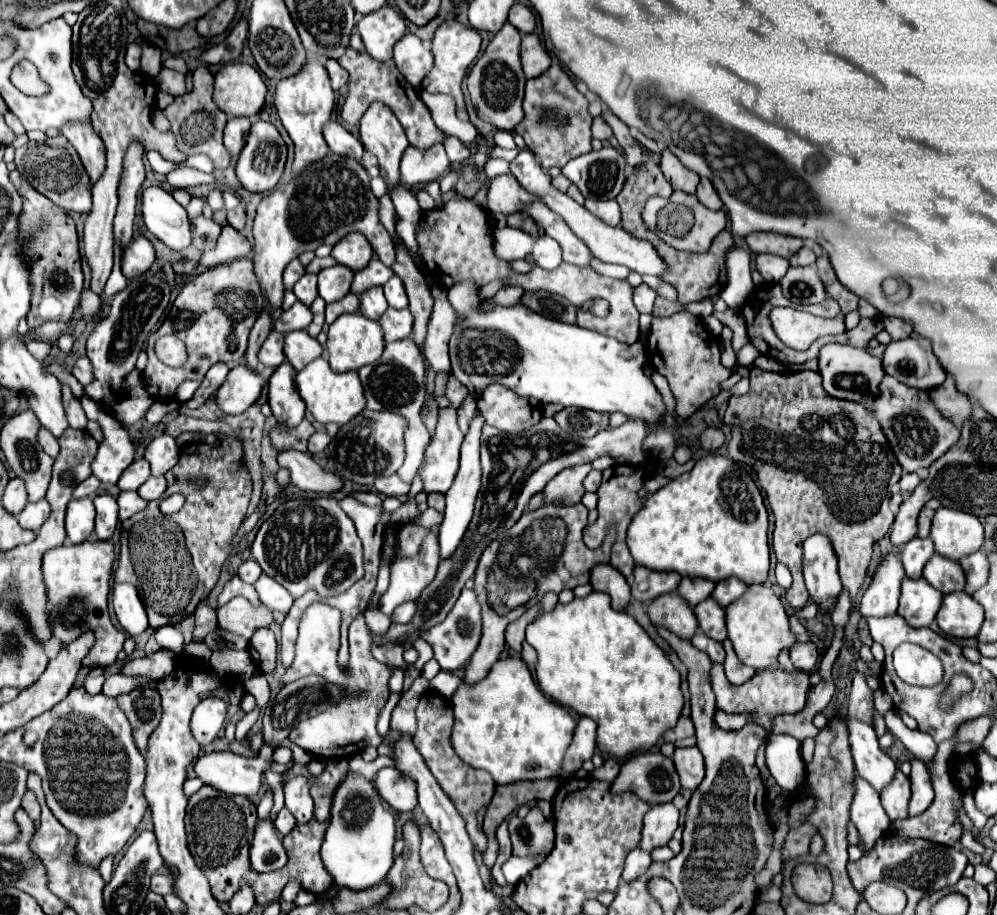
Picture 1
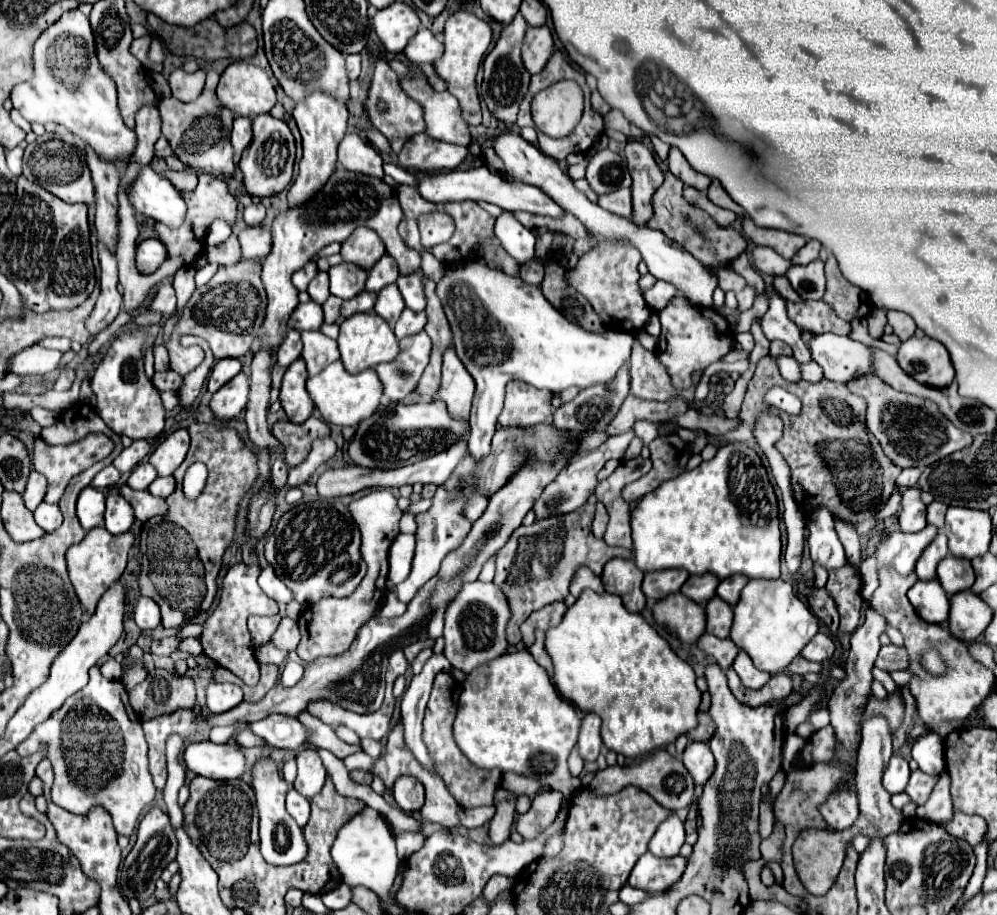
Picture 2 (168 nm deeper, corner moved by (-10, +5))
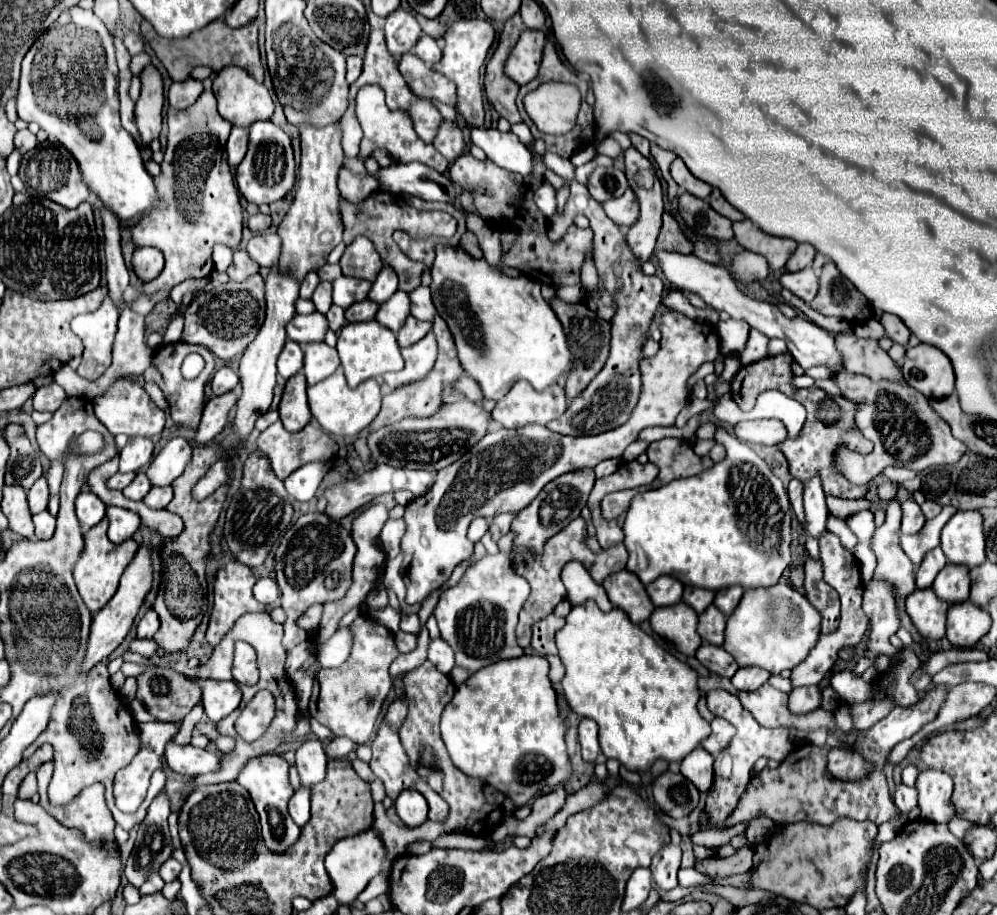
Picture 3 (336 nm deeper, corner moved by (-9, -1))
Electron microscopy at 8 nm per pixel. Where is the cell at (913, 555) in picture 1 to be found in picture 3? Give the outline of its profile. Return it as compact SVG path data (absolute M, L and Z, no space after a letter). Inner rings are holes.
M935 547L933 551L929 551L923 559L923 563L919 565L917 573L915 573L915 583L917 583L917 589L927 589L931 587L931 583L935 581L937 573L943 569L943 565L947 565L947 559L941 551L941 547Z

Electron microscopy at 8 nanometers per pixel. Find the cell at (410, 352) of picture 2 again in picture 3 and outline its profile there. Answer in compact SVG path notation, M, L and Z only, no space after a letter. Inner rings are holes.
M433 331L427 333L419 343L407 347L407 349L401 349L401 355L405 359L403 371L383 375L385 383L391 389L397 389L397 387L407 385L411 381L419 381L433 369L433 363L437 357L437 341L435 341Z

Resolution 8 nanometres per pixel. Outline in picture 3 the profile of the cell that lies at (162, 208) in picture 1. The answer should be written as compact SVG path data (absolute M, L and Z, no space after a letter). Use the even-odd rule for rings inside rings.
M71 7L59 15L59 19L47 29L37 43L27 51L23 59L23 73L19 83L17 113L23 121L39 123L41 129L57 137L57 141L75 157L79 163L81 177L85 185L103 201L103 205L119 219L127 221L137 215L149 213L157 207L159 197L155 191L153 177L143 167L143 159L133 137L123 131L119 121L119 95L117 95L117 75L115 75L115 49L113 37L105 29L103 21L93 13L81 7Z

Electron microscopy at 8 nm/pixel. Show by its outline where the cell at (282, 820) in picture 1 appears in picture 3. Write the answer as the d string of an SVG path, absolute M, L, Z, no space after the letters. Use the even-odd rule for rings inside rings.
M305 787L295 789L293 797L289 799L289 815L299 827L303 827L309 821L309 807L311 807L311 789Z

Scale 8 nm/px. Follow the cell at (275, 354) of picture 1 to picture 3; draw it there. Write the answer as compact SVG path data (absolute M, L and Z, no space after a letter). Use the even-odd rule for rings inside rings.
M287 341L281 355L279 355L277 367L279 367L279 375L283 379L289 379L291 375L299 373L303 369L303 349L301 349L301 345L295 343L295 341Z

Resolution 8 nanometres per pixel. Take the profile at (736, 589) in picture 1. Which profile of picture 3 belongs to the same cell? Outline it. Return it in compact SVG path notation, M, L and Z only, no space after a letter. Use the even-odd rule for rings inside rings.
M737 585L721 589L715 593L713 605L717 605L717 609L721 609L721 613L725 613L729 617L735 611L735 607L739 605L741 595L743 595L743 587L737 587Z

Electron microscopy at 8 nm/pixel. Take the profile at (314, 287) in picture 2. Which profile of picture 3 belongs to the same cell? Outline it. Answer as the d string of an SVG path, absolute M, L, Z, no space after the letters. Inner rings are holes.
M321 281L315 289L315 295L313 295L313 303L317 307L319 313L327 313L329 307L331 307L331 283L329 281Z

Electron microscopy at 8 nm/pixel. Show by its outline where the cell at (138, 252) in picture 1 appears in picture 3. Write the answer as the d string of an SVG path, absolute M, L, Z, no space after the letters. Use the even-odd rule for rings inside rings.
M139 247L133 253L133 271L135 275L147 283L155 277L159 277L159 273L163 271L163 253L159 253L159 249L155 247Z

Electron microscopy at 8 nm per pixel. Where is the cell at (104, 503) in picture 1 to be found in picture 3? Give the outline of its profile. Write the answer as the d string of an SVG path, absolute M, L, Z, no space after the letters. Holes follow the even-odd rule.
M107 507L109 519L109 539L113 543L123 543L133 537L133 533L141 527L141 519L137 513L121 507Z

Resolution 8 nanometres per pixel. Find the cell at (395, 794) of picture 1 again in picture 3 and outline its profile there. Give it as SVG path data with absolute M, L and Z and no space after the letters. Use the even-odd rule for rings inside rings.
M403 791L395 801L395 809L407 827L417 827L427 821L427 801L417 791Z

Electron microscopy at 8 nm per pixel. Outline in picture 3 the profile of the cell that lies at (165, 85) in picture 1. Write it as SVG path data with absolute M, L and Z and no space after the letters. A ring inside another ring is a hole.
M189 77L189 79L173 83L169 87L169 105L175 109L187 109L199 99L201 93L203 93L201 81Z

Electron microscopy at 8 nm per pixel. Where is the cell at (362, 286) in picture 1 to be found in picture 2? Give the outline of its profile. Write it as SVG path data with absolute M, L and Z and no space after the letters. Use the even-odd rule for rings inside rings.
M384 255L370 271L368 271L368 281L366 281L366 291L380 291L382 287L394 283L398 279L398 265L390 255Z

